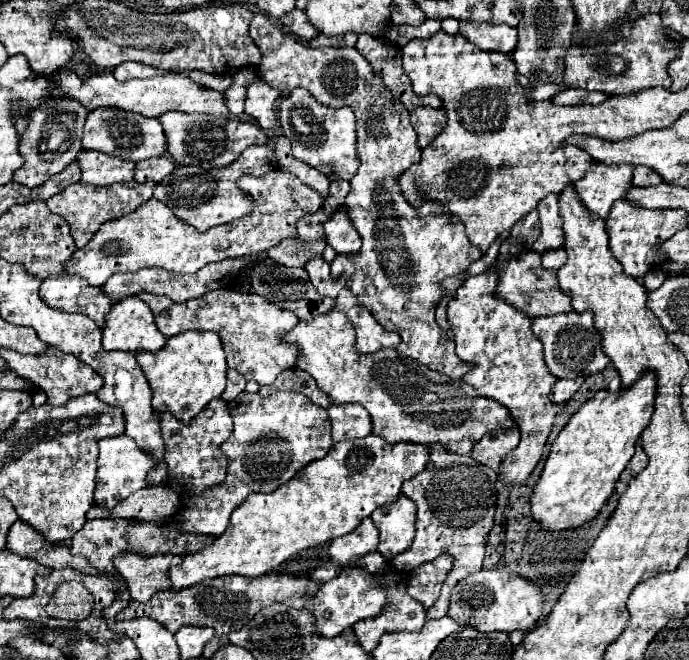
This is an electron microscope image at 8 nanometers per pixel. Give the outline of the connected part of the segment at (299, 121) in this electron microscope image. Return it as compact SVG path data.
M296 88L282 100L278 124L282 134L290 138L294 156L328 176L328 180L350 180L356 174L356 116L352 108L328 108L316 102L308 90Z

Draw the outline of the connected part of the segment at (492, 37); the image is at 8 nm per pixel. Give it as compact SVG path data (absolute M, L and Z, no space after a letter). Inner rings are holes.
M460 24L462 34L482 50L510 54L516 48L518 36L514 28L494 24Z

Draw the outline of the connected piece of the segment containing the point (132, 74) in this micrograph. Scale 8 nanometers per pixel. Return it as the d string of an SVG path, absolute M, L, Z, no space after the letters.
M122 62L116 70L114 76L116 80L128 80L128 78L146 78L146 76L158 76L160 70L158 68L148 68L144 64L136 64L136 62Z

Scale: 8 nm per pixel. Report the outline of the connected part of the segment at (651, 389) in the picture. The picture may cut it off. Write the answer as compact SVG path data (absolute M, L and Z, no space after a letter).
M650 372L644 374L632 388L616 394L602 390L582 404L568 420L552 444L540 480L530 496L532 520L538 522L544 532L574 530L598 516L600 508L614 492L618 476L634 456L640 432L650 422L656 396L654 384L656 378Z

